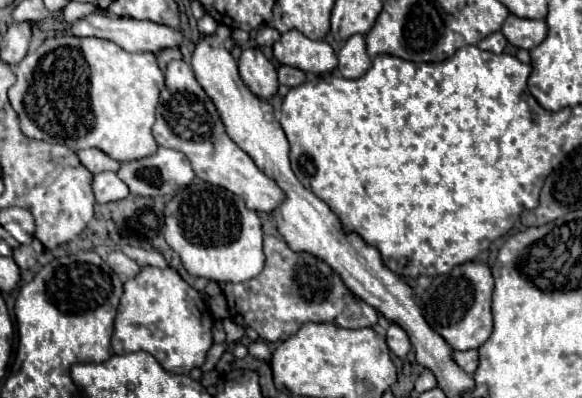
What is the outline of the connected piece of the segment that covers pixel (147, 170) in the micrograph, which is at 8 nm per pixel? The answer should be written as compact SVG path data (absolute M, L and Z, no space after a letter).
M159 147L157 153L153 153L151 157L121 163L121 169L117 171L117 175L127 183L131 193L137 193L143 197L175 195L175 193L179 193L179 189L185 189L195 177L187 157L183 157L183 153L179 153L175 149L165 149L165 147Z

